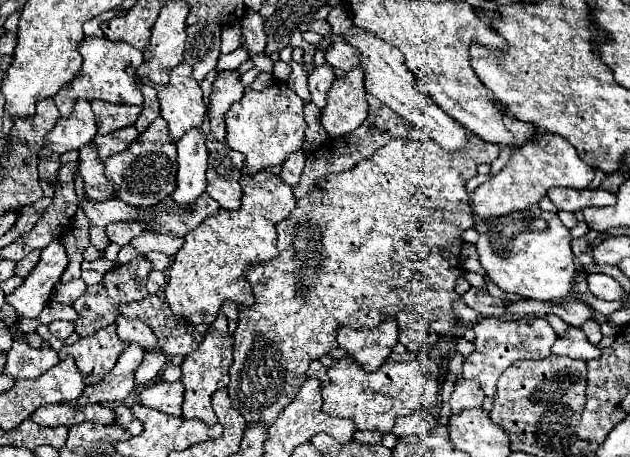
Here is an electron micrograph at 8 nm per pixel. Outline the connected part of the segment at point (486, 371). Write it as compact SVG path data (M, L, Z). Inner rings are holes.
M484 317L474 325L476 331L476 353L468 355L464 361L462 375L478 379L486 397L494 397L496 393L496 381L498 377L514 363L522 359L544 359L550 355L550 347L556 341L556 333L550 327L546 319L540 317L522 317L516 321L502 321L502 319L492 319Z

